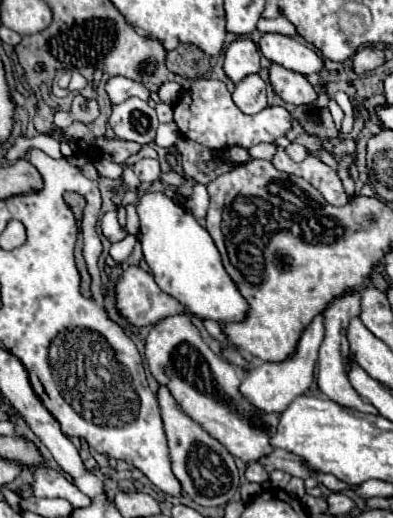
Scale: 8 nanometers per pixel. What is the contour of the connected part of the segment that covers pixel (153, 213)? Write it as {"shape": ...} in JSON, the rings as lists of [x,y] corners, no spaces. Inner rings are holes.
{"shape":[[[146,193],[136,205],[140,217],[140,243],[144,259],[158,287],[182,301],[190,313],[212,321],[240,321],[246,315],[246,301],[222,267],[220,253],[210,233],[196,217],[164,193]]]}

